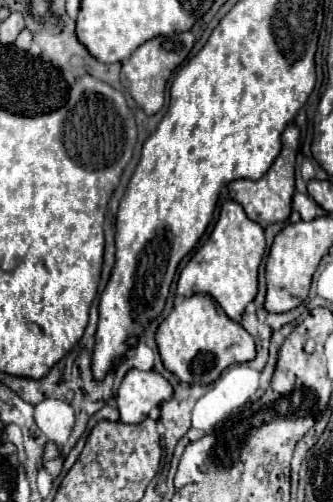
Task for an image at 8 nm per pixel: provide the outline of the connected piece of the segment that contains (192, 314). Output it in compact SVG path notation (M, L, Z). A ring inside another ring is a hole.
M193 294L177 304L159 326L155 340L165 368L187 384L211 384L227 366L255 358L253 336L233 322L209 294Z

